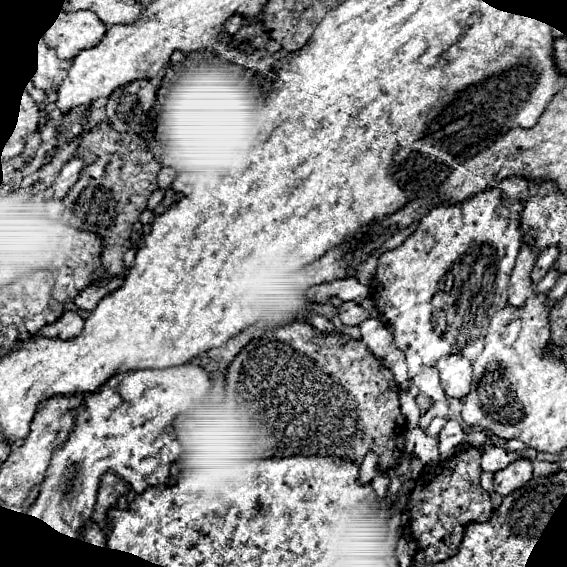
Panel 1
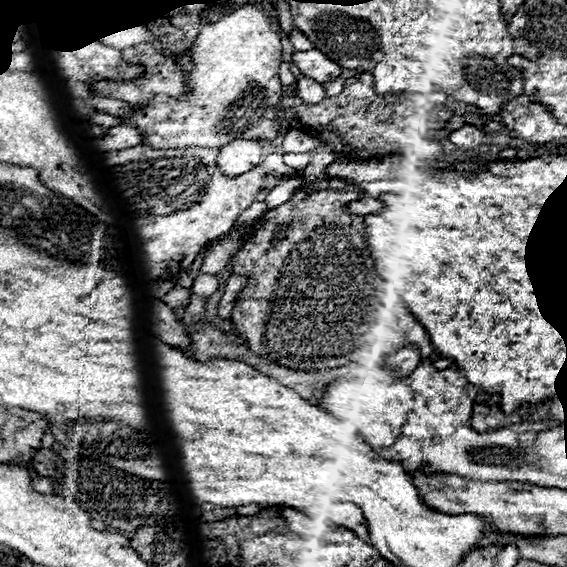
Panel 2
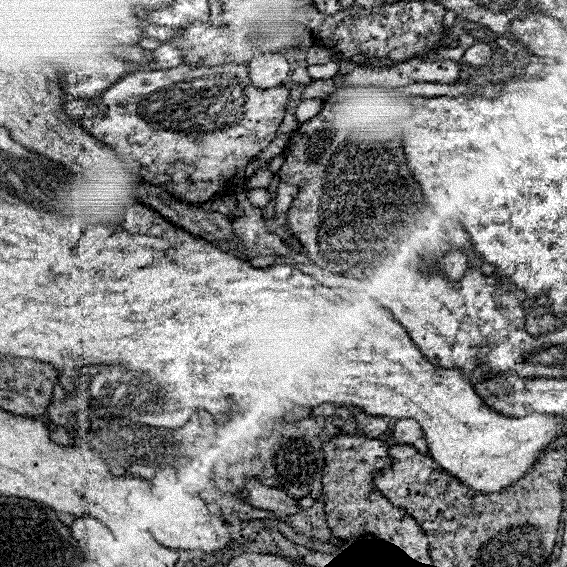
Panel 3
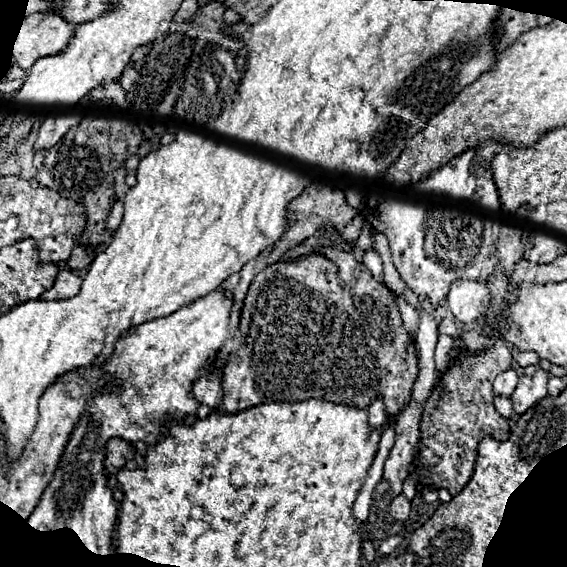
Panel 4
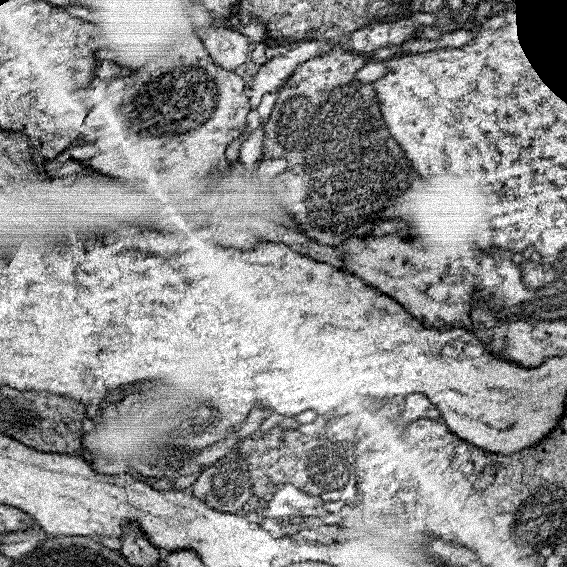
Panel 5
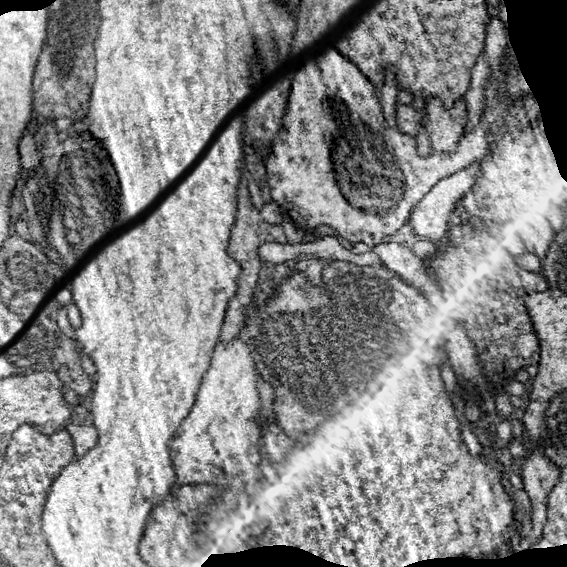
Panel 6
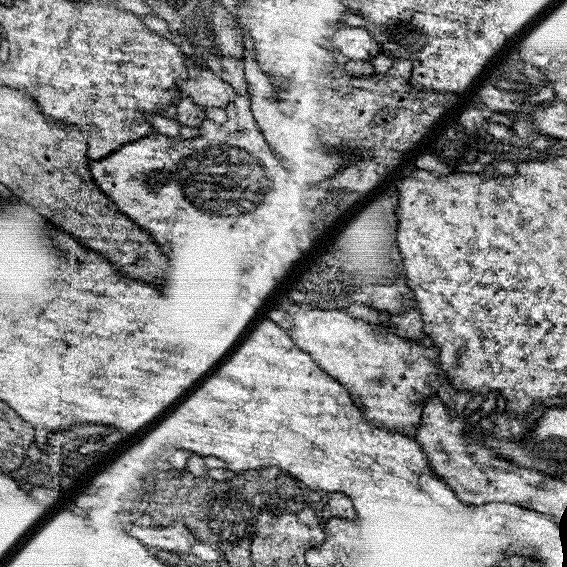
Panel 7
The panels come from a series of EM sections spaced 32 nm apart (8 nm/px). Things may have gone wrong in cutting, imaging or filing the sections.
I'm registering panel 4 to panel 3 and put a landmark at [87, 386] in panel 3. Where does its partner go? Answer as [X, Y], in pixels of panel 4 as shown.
[227, 48]

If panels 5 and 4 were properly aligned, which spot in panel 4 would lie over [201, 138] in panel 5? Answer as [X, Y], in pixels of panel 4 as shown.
[411, 223]

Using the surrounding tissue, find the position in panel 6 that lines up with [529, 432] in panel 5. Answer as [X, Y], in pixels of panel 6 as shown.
[70, 550]

